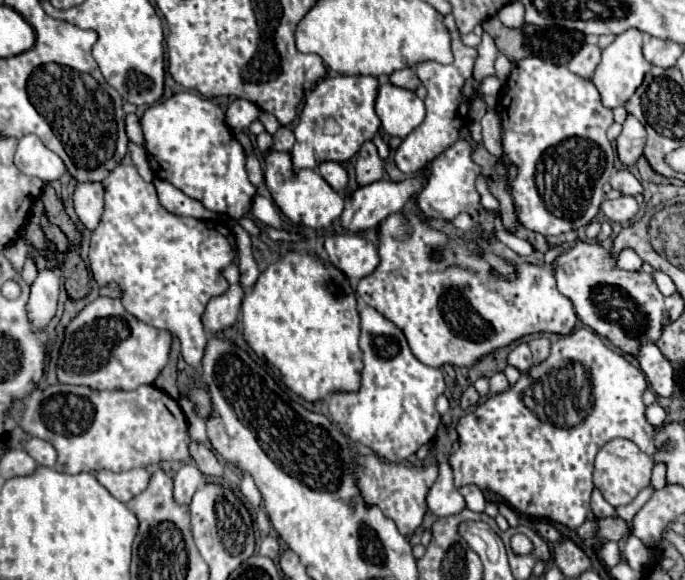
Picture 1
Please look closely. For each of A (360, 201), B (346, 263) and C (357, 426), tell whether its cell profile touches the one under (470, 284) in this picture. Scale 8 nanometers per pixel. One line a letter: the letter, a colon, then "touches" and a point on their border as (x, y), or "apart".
A: touches (387, 217)
B: touches (377, 266)
C: touches (405, 336)

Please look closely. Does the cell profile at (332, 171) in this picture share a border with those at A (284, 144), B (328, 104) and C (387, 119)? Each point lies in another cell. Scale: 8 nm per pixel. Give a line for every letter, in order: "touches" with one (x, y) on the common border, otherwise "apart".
A: apart
B: touches (328, 160)
C: apart

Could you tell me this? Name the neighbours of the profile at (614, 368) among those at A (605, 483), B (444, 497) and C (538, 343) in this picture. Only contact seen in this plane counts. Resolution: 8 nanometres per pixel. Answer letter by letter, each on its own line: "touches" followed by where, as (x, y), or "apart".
A: touches (610, 441)
B: touches (452, 475)
C: touches (547, 356)

